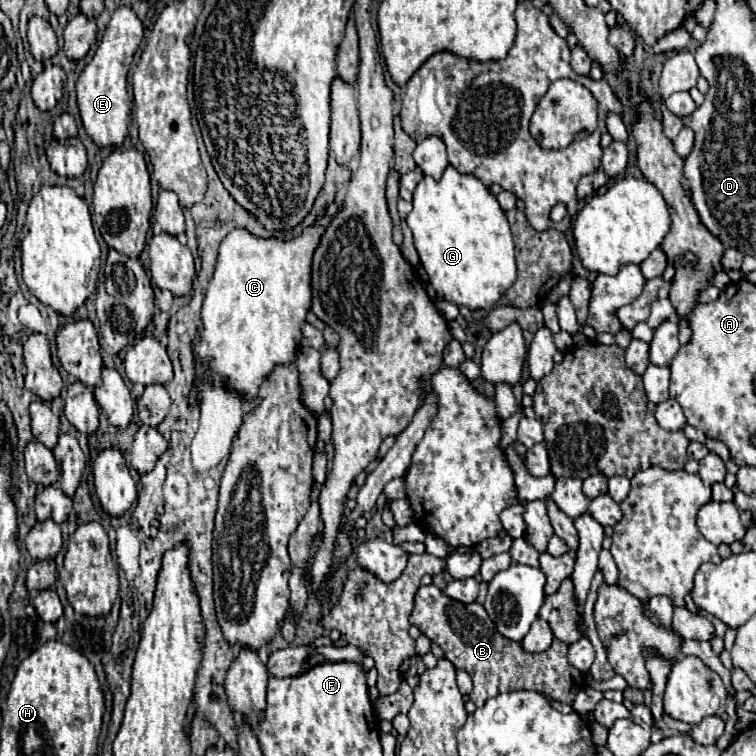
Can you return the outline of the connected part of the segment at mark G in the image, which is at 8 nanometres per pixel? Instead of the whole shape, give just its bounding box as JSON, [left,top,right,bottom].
[407,165,515,311]

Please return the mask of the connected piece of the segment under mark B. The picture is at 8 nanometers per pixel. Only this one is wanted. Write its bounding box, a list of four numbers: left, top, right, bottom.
[409,585,585,707]

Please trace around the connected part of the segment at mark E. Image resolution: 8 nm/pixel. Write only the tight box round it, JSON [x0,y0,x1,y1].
[77,7,143,147]

